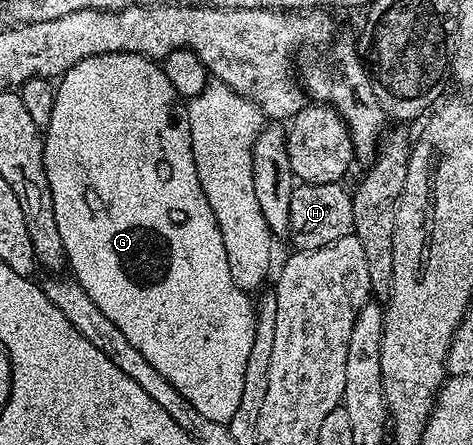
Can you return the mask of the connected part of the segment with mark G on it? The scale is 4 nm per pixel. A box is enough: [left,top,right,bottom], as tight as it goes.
[42,53,256,425]

